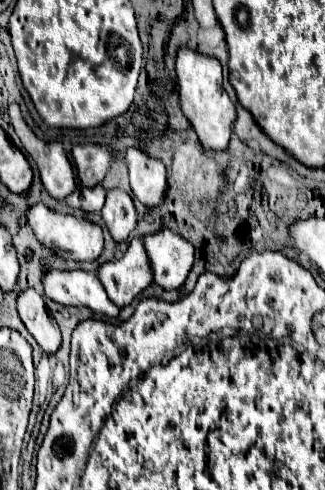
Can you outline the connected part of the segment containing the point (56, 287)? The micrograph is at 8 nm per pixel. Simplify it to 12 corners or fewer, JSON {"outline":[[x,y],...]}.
{"outline":[[44,270],[42,288],[64,306],[118,316],[94,272]]}

